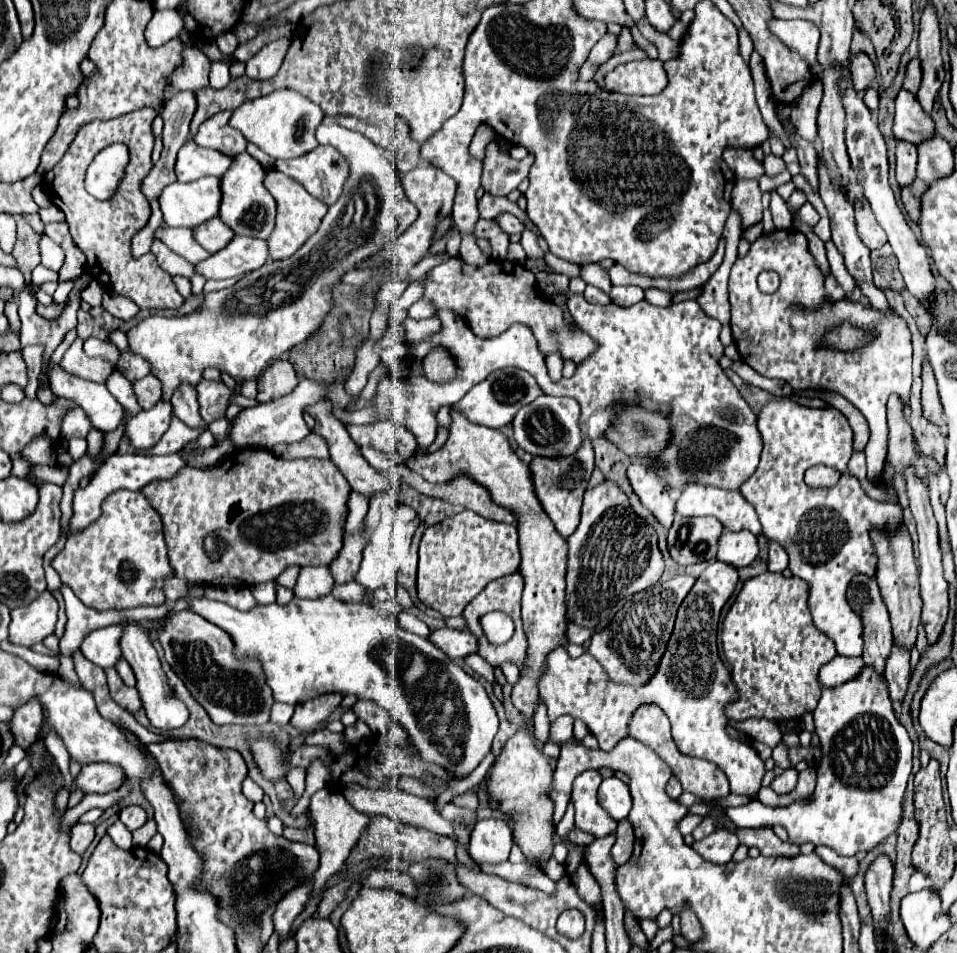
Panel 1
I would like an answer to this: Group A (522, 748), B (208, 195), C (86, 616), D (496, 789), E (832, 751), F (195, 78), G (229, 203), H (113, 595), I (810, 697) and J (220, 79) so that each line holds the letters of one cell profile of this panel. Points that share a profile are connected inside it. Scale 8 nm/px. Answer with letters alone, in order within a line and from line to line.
A D
B
C
E
F
G
H
I
J

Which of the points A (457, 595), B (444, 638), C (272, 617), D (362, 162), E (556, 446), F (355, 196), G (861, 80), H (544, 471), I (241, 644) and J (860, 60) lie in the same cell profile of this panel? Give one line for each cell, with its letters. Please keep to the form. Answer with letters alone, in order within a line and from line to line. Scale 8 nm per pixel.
A
B
C I
D F
E
G J
H

